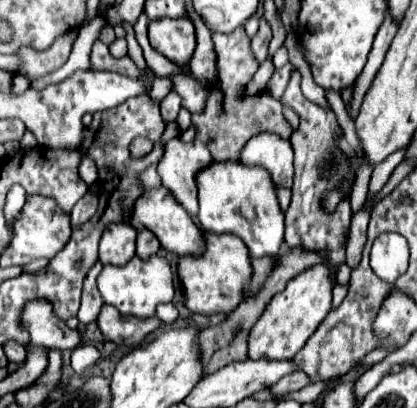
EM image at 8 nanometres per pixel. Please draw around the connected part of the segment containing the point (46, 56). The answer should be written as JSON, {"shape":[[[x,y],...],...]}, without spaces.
{"shape":[[[67,32],[63,36],[59,36],[59,40],[55,40],[55,44],[51,44],[51,48],[47,48],[47,52],[31,52],[31,48],[23,48],[23,52],[17,52],[17,56],[21,58],[23,66],[21,72],[29,72],[29,76],[33,78],[41,78],[53,70],[57,70],[59,66],[63,66],[63,60],[67,60],[71,46],[75,42],[77,32]]]}

